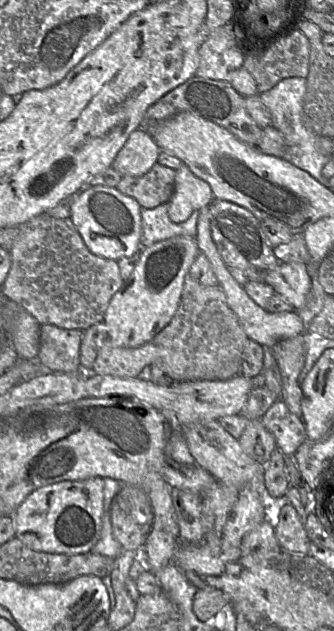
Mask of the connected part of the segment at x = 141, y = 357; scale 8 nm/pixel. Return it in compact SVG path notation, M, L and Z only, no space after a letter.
M188 274L171 322L152 340L137 348L117 347L106 340L99 349L92 371L98 375L136 378L144 367L161 362L175 382L220 381L216 378L216 370L225 362L242 357L248 340L238 317L228 306L221 286L203 286Z

